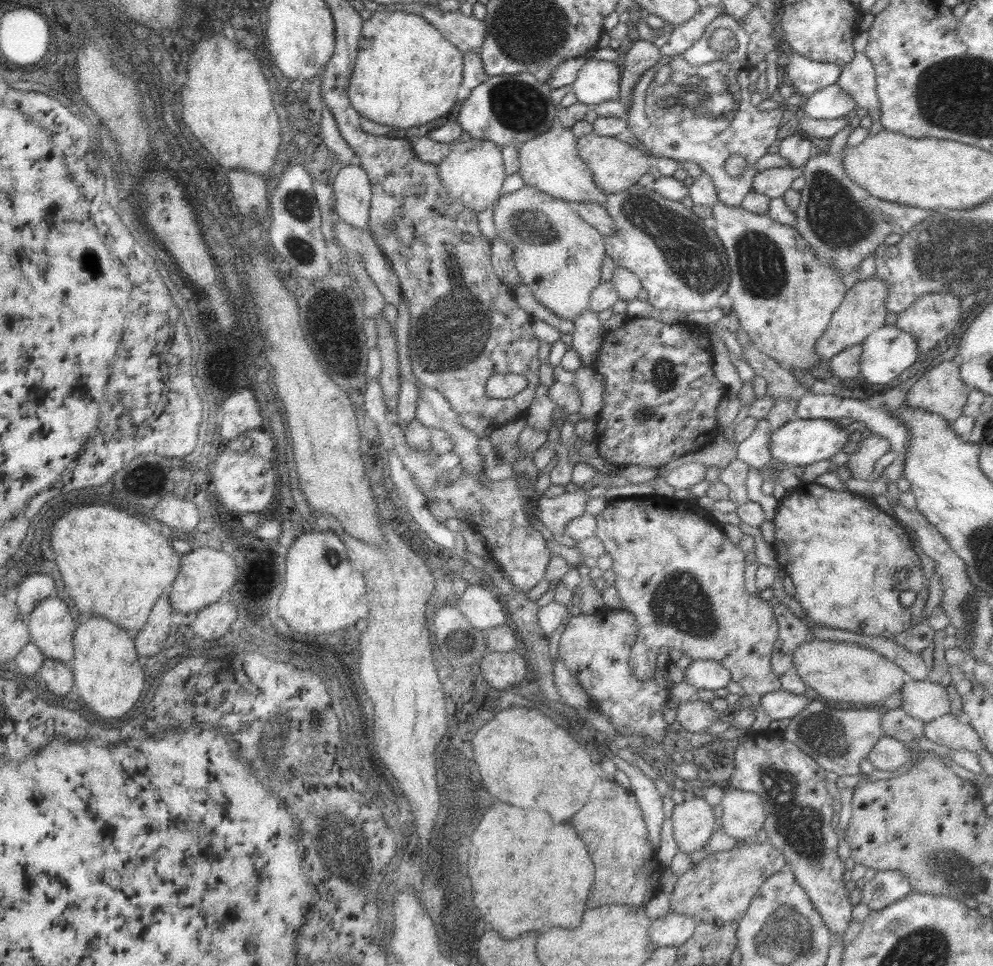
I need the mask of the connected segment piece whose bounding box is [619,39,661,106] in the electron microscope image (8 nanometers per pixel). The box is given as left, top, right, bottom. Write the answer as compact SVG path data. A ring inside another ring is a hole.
M644 39L632 42L630 49L626 51L626 56L624 56L624 68L622 68L619 82L620 94L623 99L628 100L627 106L630 106L630 102L632 102L632 90L634 90L636 82L640 80L640 76L646 70L653 68L660 59L660 50L653 42Z

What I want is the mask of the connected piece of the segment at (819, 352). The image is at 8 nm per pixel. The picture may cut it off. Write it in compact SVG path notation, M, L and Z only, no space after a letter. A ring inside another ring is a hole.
M876 276L854 283L854 286L846 291L846 296L842 299L840 306L832 313L828 328L816 341L815 354L819 358L831 359L850 346L861 344L871 332L884 326L888 313L886 310L886 293L888 293L886 282L876 278Z

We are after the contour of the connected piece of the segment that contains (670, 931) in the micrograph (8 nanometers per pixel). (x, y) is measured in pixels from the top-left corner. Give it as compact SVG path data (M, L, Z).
M668 911L666 915L652 919L648 933L650 940L659 947L678 948L695 930L694 919L690 916Z

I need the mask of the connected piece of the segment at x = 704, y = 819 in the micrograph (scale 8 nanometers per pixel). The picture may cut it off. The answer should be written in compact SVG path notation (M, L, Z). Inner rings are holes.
M699 794L675 805L671 819L679 851L690 855L703 849L719 822L712 808Z

